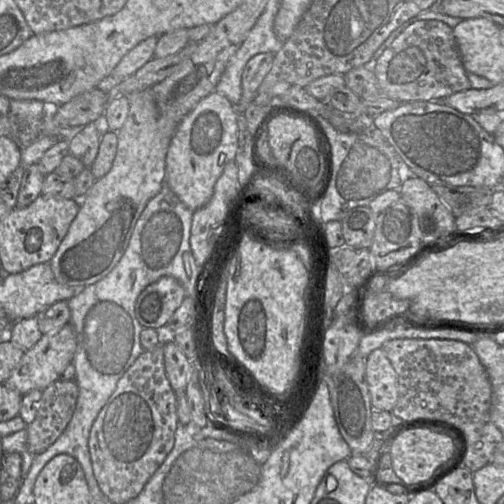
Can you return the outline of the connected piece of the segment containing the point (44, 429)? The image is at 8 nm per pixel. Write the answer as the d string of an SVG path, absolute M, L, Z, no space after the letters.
M56 380L43 390L37 415L26 427L31 454L43 452L60 437L74 414L78 396L75 380Z

